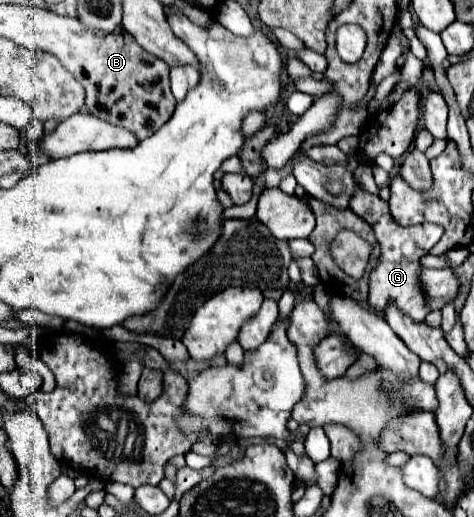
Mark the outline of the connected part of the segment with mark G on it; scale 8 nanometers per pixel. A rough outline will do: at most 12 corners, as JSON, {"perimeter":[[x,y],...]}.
{"perimeter":[[358,189],[350,209],[382,247],[370,307],[388,299],[414,321],[430,313],[420,259],[442,225],[398,225],[388,203]]}

